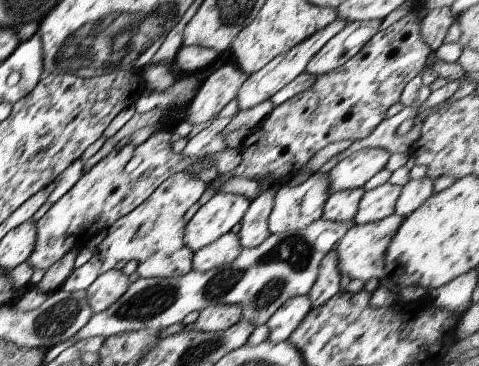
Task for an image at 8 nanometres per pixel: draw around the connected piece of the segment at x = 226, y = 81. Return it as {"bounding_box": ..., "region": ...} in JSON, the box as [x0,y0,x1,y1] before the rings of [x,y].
{"bounding_box":[187,61,248,126],"region":[[[234,61],[217,68],[200,84],[196,95],[187,104],[190,114],[187,121],[194,126],[217,117],[221,109],[238,96],[248,76]]]}

